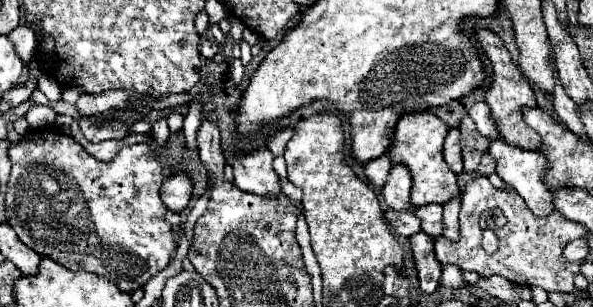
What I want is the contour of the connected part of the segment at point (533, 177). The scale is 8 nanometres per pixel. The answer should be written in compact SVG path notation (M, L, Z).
M504 138L490 140L488 154L490 154L490 156L494 158L494 162L496 162L496 174L498 174L506 184L510 184L510 186L524 198L526 206L528 206L536 216L548 216L548 214L554 210L552 198L550 198L552 194L550 194L550 190L546 188L546 184L544 184L544 180L542 180L542 178L544 178L542 174L546 174L546 168L548 168L544 154L532 152L532 150L522 150L522 148L518 148L518 146L510 146Z

